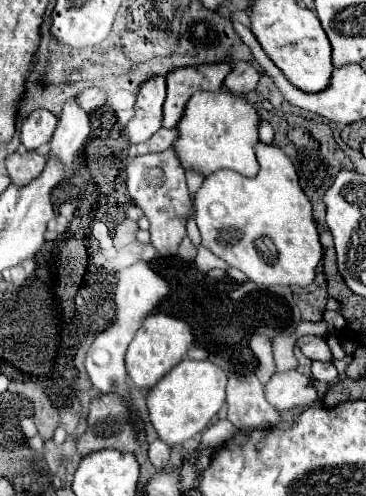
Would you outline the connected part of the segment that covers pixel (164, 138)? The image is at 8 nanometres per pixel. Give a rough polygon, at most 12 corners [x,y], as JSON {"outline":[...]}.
{"outline":[[161,127],[149,143],[135,145],[135,155],[161,153],[177,139],[175,129]]}

